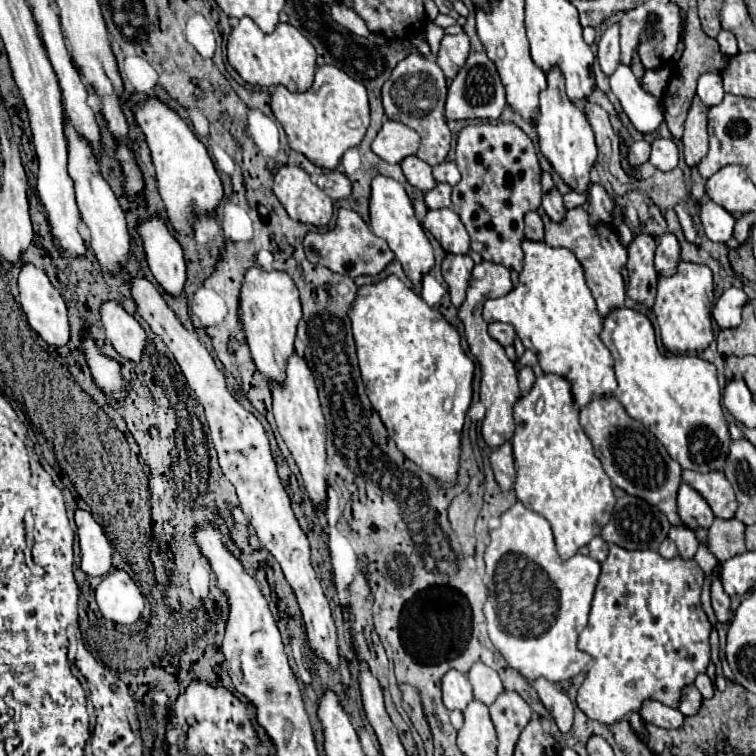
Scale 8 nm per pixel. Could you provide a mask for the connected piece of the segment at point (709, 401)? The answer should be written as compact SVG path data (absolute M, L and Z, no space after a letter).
M617 308L605 318L601 340L615 358L619 384L615 398L625 406L627 414L641 422L683 470L723 470L731 436L721 408L715 366L695 354L691 358L687 354L661 354L649 318L631 308Z

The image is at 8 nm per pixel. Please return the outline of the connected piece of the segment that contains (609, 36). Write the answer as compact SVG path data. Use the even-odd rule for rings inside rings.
M611 24L597 46L597 60L601 64L601 70L611 76L619 66L619 24Z

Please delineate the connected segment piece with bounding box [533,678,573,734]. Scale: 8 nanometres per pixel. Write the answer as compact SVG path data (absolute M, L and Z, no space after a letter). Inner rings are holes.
M545 678L535 680L535 682L533 682L533 688L537 690L543 706L545 706L545 708L549 710L549 714L553 716L557 728L559 728L563 734L567 734L567 732L571 730L571 726L573 726L573 704L571 704L571 700L567 698L567 694L559 692L559 688L557 688L553 682L545 680Z

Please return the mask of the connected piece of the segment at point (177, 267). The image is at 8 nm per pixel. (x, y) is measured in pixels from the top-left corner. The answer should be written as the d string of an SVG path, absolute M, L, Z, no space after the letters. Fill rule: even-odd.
M151 216L143 222L137 222L135 230L143 240L147 264L157 284L173 296L181 294L185 286L183 250L165 226L165 220L159 216Z

